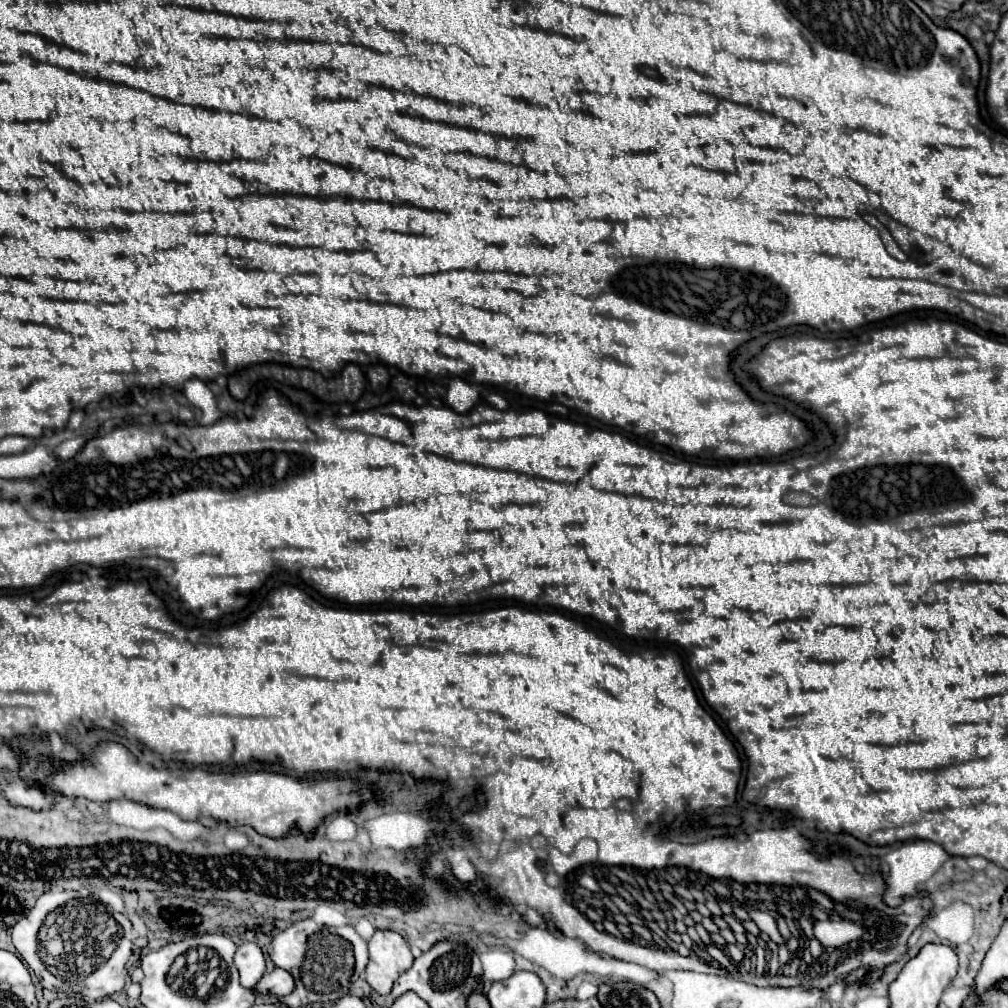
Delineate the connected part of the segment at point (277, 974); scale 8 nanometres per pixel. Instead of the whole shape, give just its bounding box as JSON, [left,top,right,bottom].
[252,967,294,997]

